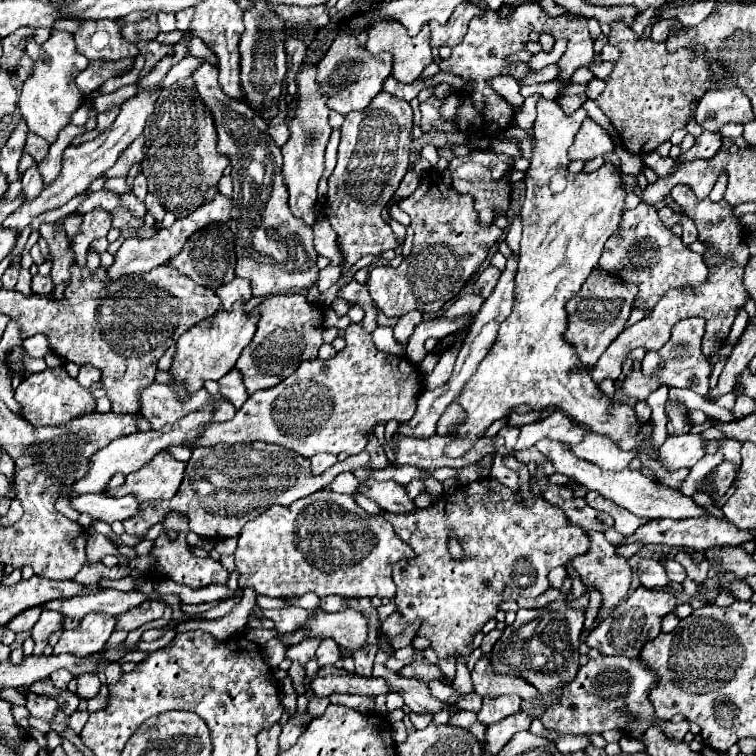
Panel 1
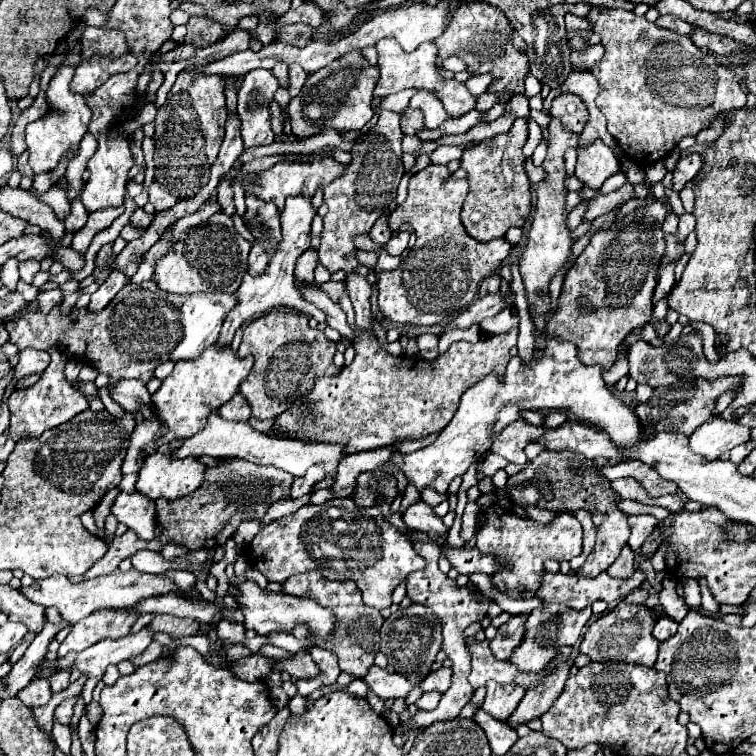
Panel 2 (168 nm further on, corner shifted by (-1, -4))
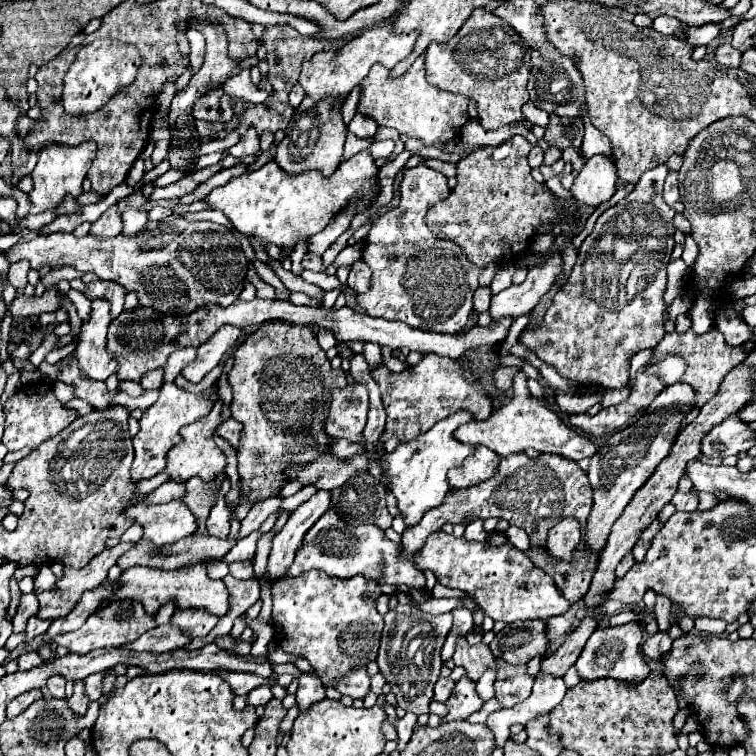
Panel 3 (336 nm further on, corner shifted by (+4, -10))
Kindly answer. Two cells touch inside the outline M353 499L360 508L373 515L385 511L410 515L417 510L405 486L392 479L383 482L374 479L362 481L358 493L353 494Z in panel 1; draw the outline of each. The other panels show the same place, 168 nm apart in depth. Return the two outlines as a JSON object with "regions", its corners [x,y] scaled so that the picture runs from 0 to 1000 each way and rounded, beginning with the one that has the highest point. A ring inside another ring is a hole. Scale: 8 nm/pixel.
{"regions":[[[[495,634],[479,636],[474,652],[495,661],[508,677],[542,681],[552,675],[546,661],[541,659],[536,643],[519,634],[507,638]]],[[[470,652],[467,653],[467,660],[471,663],[471,667],[476,669],[476,672],[480,672],[481,676],[487,677],[488,680],[497,681],[508,679],[508,676],[503,673],[503,669],[500,669],[495,661],[491,661],[491,659],[481,656],[481,653]]]]}

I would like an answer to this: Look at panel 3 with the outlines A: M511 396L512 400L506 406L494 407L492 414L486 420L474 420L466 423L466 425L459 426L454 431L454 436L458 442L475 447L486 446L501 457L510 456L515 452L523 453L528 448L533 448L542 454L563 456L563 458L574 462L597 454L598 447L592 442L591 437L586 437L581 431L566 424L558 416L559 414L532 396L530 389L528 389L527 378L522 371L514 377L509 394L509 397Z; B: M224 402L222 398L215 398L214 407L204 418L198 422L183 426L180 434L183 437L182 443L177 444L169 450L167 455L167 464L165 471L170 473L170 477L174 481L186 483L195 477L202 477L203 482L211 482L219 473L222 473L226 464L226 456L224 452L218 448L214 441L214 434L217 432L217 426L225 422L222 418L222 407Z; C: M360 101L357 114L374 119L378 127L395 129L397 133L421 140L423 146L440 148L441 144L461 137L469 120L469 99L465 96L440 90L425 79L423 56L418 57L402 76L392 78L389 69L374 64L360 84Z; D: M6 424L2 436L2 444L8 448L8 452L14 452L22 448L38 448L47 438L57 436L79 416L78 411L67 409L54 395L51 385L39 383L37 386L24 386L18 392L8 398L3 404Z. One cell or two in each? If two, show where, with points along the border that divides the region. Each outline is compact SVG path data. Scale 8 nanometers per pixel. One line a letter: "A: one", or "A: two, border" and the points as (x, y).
A: one
B: one
C: one
D: one

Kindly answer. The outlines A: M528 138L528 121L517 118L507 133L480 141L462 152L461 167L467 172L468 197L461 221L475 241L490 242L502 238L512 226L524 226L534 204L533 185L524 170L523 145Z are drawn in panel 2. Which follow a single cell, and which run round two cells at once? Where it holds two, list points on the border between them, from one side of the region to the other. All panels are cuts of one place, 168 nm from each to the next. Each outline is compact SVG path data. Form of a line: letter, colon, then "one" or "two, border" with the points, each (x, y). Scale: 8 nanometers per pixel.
A: one

